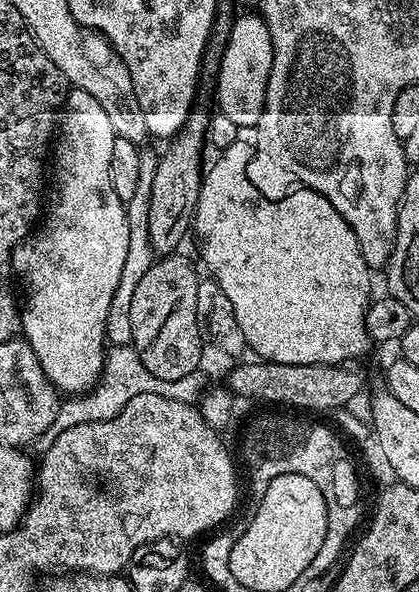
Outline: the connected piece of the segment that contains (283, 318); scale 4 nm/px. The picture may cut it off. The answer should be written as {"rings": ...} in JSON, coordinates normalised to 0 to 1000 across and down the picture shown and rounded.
{"rings":[[[568,238],[516,264],[508,284],[487,291],[480,306],[480,324],[470,341],[470,361],[465,365],[465,397],[480,402],[480,431],[489,436],[489,444],[499,449],[496,463],[542,495],[542,508],[551,508],[551,522],[561,522],[561,542],[570,542],[570,556],[580,556],[587,588],[597,595],[606,593],[611,605],[644,613],[683,613],[685,617],[752,617],[754,613],[821,613],[852,610],[852,605],[885,586],[881,559],[871,552],[871,530],[885,510],[881,498],[881,465],[885,454],[866,441],[866,427],[857,421],[857,407],[847,407],[847,394],[828,373],[757,323],[735,319],[706,319],[692,326],[683,336],[671,336],[659,343],[652,336],[623,329],[623,323],[594,304],[594,248],[582,238]]]}

